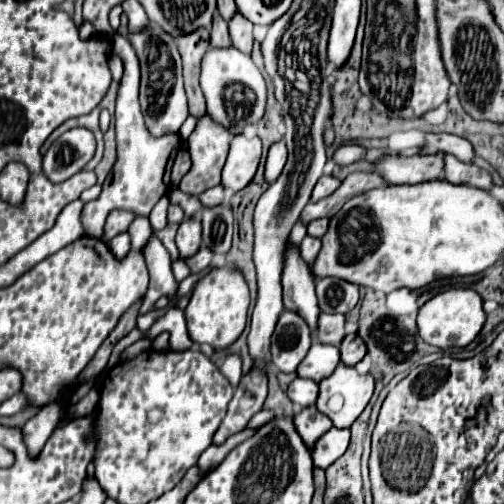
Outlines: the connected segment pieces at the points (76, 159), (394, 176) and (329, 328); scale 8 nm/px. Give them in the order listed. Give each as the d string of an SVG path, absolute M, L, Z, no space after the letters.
M70 129L60 135L44 155L44 173L52 183L66 181L78 173L96 153L96 139L88 129Z
M412 155L412 157L382 157L378 161L384 179L390 185L416 185L422 181L442 179L444 157L442 155Z
M320 313L316 337L318 337L320 343L340 345L340 341L344 339L344 317L342 315L326 315L326 313Z

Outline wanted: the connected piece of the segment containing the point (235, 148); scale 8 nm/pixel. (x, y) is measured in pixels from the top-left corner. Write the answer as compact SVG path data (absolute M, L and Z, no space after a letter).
M244 135L234 137L228 161L222 171L222 187L232 193L242 191L256 175L260 153L262 153L262 143L258 137L254 139L246 139Z

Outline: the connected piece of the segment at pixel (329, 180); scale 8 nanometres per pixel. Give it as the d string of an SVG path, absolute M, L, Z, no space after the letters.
M322 177L322 179L318 179L318 183L312 191L312 199L320 201L320 199L328 197L332 191L336 191L338 187L340 187L340 181L336 177Z

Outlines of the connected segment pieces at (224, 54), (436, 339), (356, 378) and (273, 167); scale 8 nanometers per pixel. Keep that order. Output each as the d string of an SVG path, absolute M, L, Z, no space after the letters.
M210 47L210 51L206 53L206 59L202 59L202 75L200 75L200 85L206 97L206 113L210 115L210 119L226 129L232 127L232 121L226 115L226 107L224 107L224 89L232 83L240 83L244 87L250 87L256 93L256 105L252 109L252 125L258 123L262 119L262 115L266 113L266 83L262 73L258 71L258 67L254 65L254 61L248 55L242 55L238 49L228 47L226 51L218 51L214 47Z
M448 289L420 307L418 313L418 333L428 345L440 349L446 347L466 347L470 345L486 323L486 313L482 309L482 297L474 289Z
M340 363L334 375L322 379L318 385L318 411L328 415L334 427L350 427L372 397L374 377L360 375L354 367Z
M276 141L270 151L268 151L268 159L266 159L266 171L264 177L268 183L274 183L278 179L278 175L282 173L282 167L286 163L286 145L284 141Z

